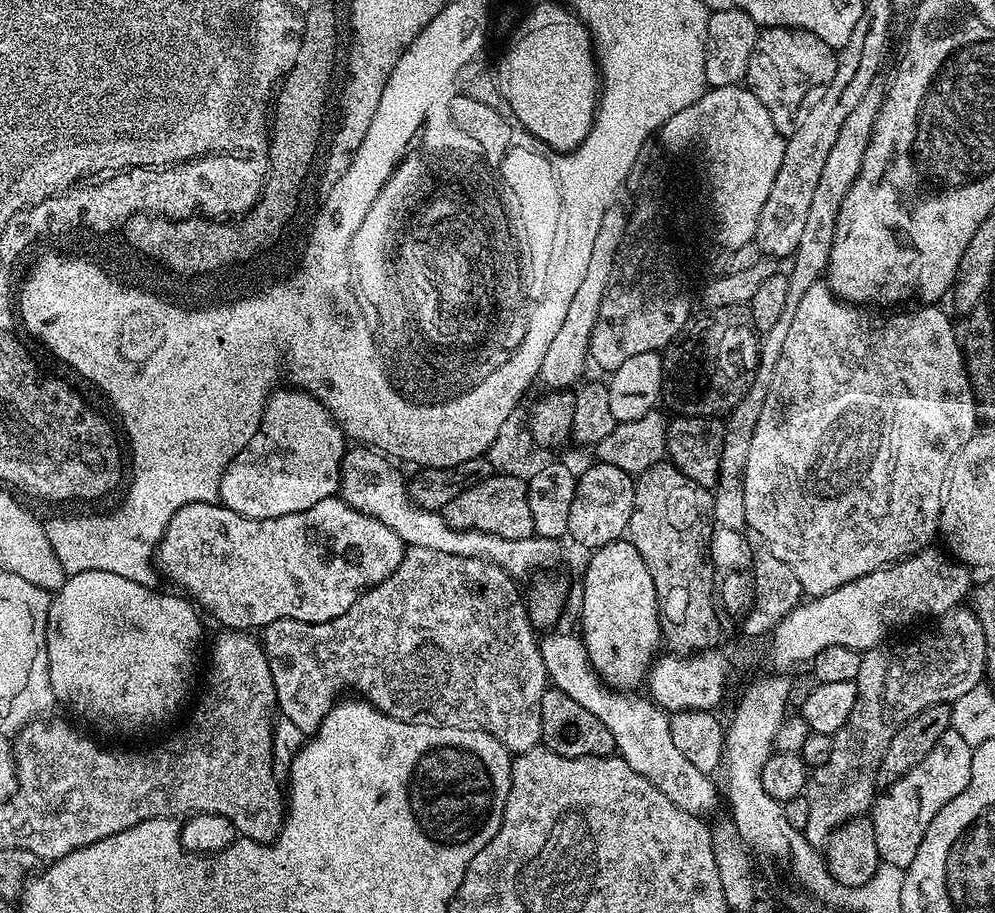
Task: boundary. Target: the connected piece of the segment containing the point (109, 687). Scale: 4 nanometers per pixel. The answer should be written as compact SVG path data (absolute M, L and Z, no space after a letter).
M82 570L68 576L64 585L54 592L52 605L48 611L46 626L46 654L50 670L50 686L57 701L65 704L76 716L89 720L92 724L105 724L108 728L148 728L151 724L164 724L184 704L188 696L188 683L196 672L196 655L200 652L200 639L204 636L204 624L200 621L201 613L191 599L183 595L171 596L168 592L155 592L152 586L130 582L130 578L121 578L110 574L110 570Z

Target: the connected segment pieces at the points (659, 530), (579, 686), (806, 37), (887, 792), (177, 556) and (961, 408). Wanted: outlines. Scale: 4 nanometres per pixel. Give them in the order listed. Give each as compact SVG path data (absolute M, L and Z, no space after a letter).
M671 462L650 466L635 477L634 510L630 514L626 539L642 554L650 578L654 578L654 590L659 606L661 637L669 651L675 655L691 655L697 651L711 651L717 647L722 624L716 603L717 586L712 573L711 530L713 493L690 482Z
M549 631L545 635L548 637L540 640L542 662L548 671L551 687L562 690L562 694L570 694L574 702L579 702L606 725L606 730L614 734L616 752L628 763L630 770L638 770L646 782L658 786L658 790L662 790L662 794L666 794L674 806L686 810L686 814L708 818L722 804L721 789L720 792L716 789L709 773L696 769L680 753L678 746L674 746L669 713L657 708L647 695L636 696L640 694L609 688L594 670L583 639L575 631L560 631Z
M766 28L757 35L746 80L758 102L766 106L781 136L792 135L798 113L806 101L832 81L837 59L837 49L826 46L822 38L805 32L803 28Z
M951 730L942 734L942 738L934 742L934 750L930 750L930 754L926 754L926 758L922 758L914 770L902 774L898 782L887 785L872 801L870 819L874 826L874 842L878 842L878 854L883 863L907 870L910 862L914 862L914 854L918 854L918 846L922 846L922 838L926 838L926 830L930 830L930 822L934 822L938 810L942 810L950 798L958 798L958 794L970 786L972 749L973 745L968 744L962 734Z
M334 495L330 498L322 498L322 502L314 502L314 506L310 506L310 510L305 512L282 514L282 518L266 518L265 520L255 520L246 518L242 514L234 514L234 510L230 510L219 502L187 504L178 509L174 518L170 518L160 543L156 545L154 563L161 577L169 576L181 588L177 588L181 593L191 597L205 613L208 611L218 623L224 624L220 626L228 630L263 630L267 624L273 624L279 620L297 620L317 624L318 622L330 622L334 618L346 614L346 610L350 610L350 606L354 606L354 602L358 602L358 598L362 598L362 594L366 594L390 574L394 574L394 570L398 570L398 562L402 562L405 551L404 540L398 538L398 534L394 530L390 530L390 526L378 522L378 518L370 518L370 514L362 514L362 510L354 510L354 506L350 506L346 501L340 499L339 495Z
M817 282L803 295L795 317L791 320L781 357L774 368L769 393L750 441L744 482L746 522L751 531L762 534L762 542L766 542L770 554L794 570L794 578L798 578L801 589L809 597L830 594L838 590L838 586L846 586L846 582L854 582L860 576L887 568L929 547L941 527L940 508L945 504L945 480L951 459L978 432L976 396L964 365L961 337L957 329L956 332L952 329L953 317L947 311L944 313L940 306L916 307L920 308L913 312L896 310L893 316L879 316L876 313L879 311L841 300L839 296L832 295L832 289L827 283Z

